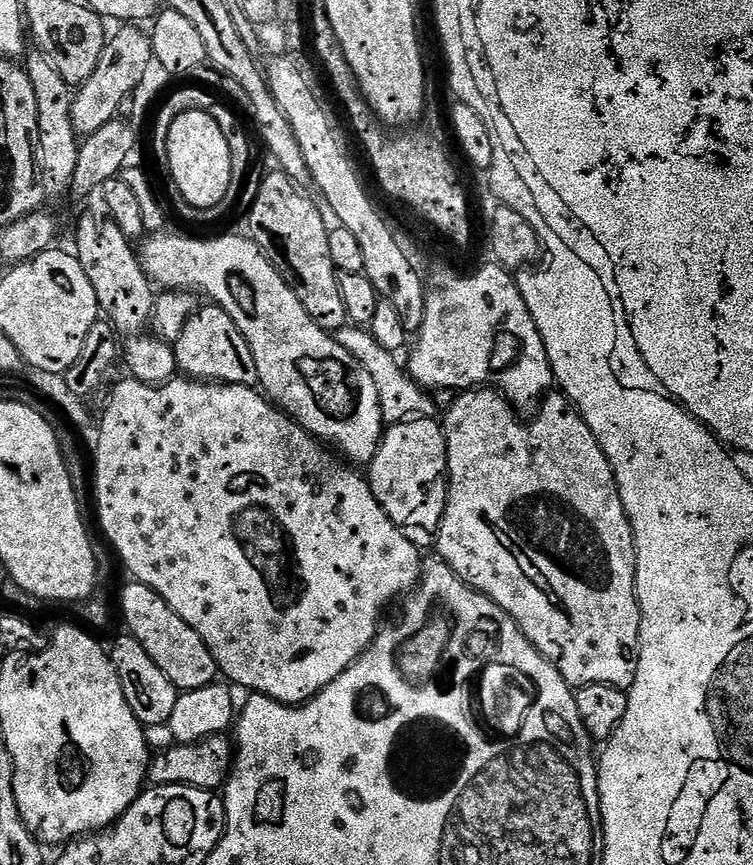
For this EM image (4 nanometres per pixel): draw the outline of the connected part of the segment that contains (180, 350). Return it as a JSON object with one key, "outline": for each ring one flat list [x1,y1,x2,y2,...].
{"outline":[[215,306,201,307,186,322,182,334,174,341,177,369,185,377,194,380,203,380,214,384,246,384,255,385,258,381,258,366,254,366,254,354,250,354,250,346,246,338,242,338,242,330,234,326,230,314]]}

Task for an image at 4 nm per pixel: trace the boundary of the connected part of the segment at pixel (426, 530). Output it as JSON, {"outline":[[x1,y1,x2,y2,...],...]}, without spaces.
{"outline":[[433,417,406,420,400,424,389,425,381,436,375,456,368,465,366,478,379,505,386,510,387,516,403,529,407,540,421,550,431,549,436,542,436,532,444,516,445,500,448,497,447,471,448,447,443,425]]}

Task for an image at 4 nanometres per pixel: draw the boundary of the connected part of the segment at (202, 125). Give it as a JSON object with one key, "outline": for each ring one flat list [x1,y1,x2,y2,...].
{"outline":[[208,110,182,112,174,118,168,135,168,165,182,198,190,206,210,210,224,203,226,189,234,183,234,144,222,134,216,116,204,111]]}

